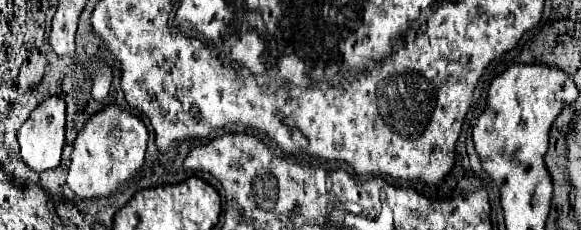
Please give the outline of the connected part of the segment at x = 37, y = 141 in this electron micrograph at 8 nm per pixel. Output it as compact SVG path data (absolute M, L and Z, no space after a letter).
M53 95L35 107L29 119L17 131L17 141L21 145L21 157L33 171L55 169L61 163L61 151L65 143L65 97Z

